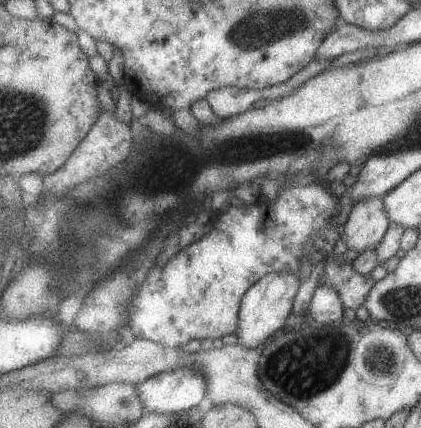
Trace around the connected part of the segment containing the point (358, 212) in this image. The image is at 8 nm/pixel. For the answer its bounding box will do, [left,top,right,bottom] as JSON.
[340,196,389,253]

